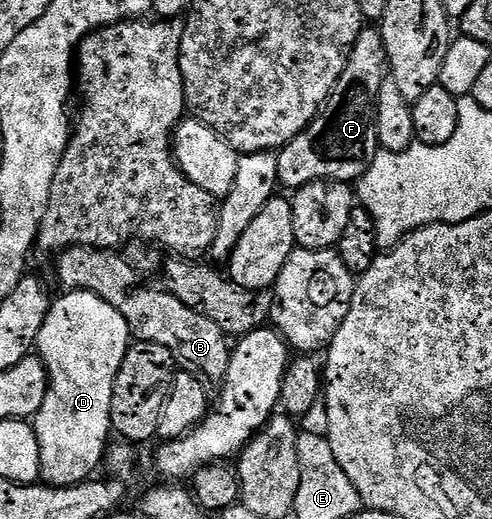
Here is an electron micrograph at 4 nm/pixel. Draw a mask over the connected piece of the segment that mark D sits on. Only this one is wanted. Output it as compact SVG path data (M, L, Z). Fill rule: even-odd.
M73 289L71 291L61 292L61 297L58 296L53 300L51 307L48 309L48 314L46 315L46 323L42 323L42 327L38 331L38 339L36 340L35 352L38 354L41 361L44 362L44 366L46 367L46 371L48 372L48 394L46 395L46 403L42 403L42 407L37 411L36 416L34 418L34 428L36 430L36 438L38 439L38 447L40 448L40 481L43 484L53 486L55 488L61 489L62 487L70 487L71 485L80 485L84 481L89 480L93 476L92 473L96 468L101 464L102 466L106 461L106 454L110 448L110 440L108 441L108 433L111 434L113 432L112 427L112 392L114 391L114 379L118 379L118 371L122 367L122 359L126 359L126 355L128 354L129 345L133 344L134 338L132 332L130 331L130 327L126 323L126 319L122 319L122 315L120 312L114 307L110 307L110 303L106 303L106 299L102 299L98 295L94 295L93 293L87 293L86 291L82 291L81 289Z

